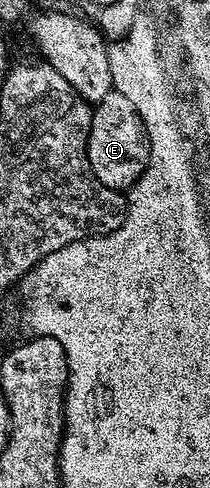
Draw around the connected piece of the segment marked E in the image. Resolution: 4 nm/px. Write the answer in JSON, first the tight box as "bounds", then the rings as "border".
{"bounds":[88,90,148,192],"border":[[[109,90],[93,109],[88,134],[88,164],[92,174],[104,187],[125,192],[137,182],[148,162],[148,138],[134,105],[123,93]]]}

